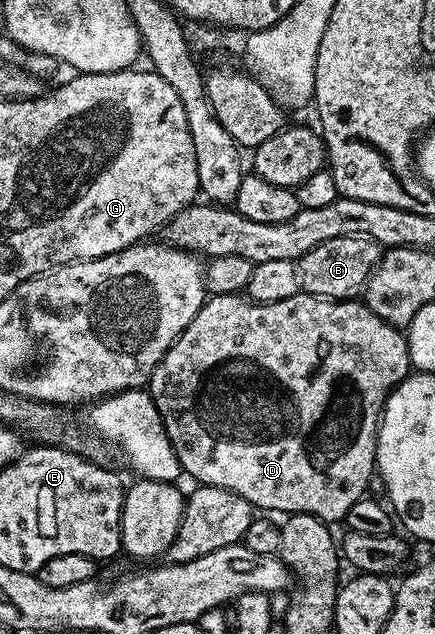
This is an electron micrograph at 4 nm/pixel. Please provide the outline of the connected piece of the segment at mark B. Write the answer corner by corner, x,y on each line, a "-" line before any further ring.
362,235
331,237
331,241
315,245
315,249
307,252
302,259
296,260
301,291
307,295
321,295
324,299
347,299
356,296
369,280
369,274
381,260
382,254
380,243

